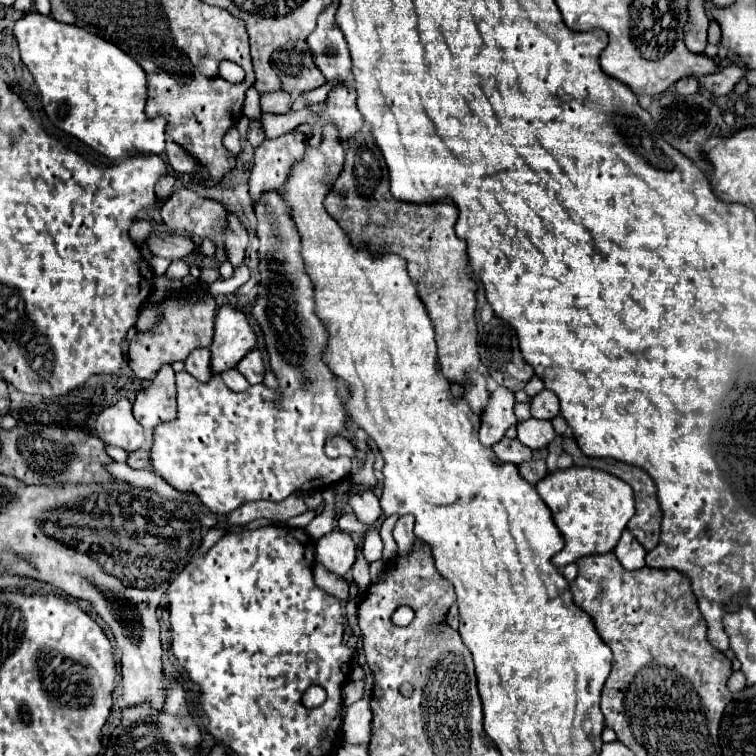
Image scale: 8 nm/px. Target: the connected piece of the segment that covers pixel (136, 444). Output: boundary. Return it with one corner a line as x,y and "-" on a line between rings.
126,398
108,406
98,416
96,434
102,442
114,444
126,452
134,452
144,446
142,426
132,416
132,404

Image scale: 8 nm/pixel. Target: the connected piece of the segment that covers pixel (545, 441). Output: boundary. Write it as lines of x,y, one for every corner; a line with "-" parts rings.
528,418
524,422
516,424
518,428
518,438
522,438
522,444
528,446
530,450
538,450
548,446
554,440
554,428
550,422

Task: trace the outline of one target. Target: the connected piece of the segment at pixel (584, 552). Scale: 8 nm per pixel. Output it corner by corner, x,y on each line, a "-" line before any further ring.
572,466
568,470
552,472
536,484
536,492
552,510
554,522
566,542
566,546
552,558
552,564
560,568
576,562
582,556
606,554
614,550
620,534
634,516
632,488
620,478
594,468

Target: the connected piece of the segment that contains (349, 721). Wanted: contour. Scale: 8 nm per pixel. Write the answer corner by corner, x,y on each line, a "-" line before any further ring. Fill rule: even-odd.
362,698
354,702
352,706
346,706
344,720
342,720
344,740
348,744
368,744
370,742
370,720
372,720
372,710
370,710
368,698

